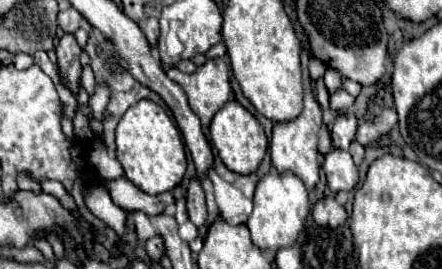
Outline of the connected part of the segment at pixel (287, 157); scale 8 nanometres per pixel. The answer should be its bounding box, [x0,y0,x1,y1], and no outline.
[270,45,322,189]

